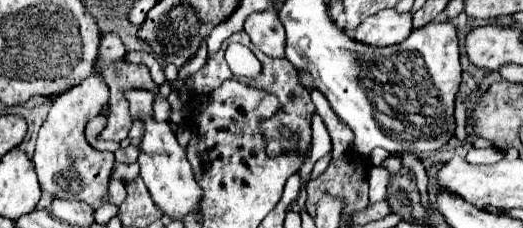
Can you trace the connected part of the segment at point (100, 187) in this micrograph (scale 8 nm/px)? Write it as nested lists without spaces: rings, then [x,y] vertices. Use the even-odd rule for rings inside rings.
[[[93,75],[93,79],[85,79],[81,87],[73,87],[73,91],[59,95],[51,105],[47,121],[39,131],[37,149],[33,155],[33,165],[39,177],[39,185],[49,197],[79,199],[91,205],[93,209],[97,209],[107,201],[107,197],[103,195],[107,195],[109,173],[115,163],[113,153],[95,151],[85,141],[83,135],[85,123],[103,109],[107,97],[109,89],[105,87],[105,83],[101,83],[101,75]]]

